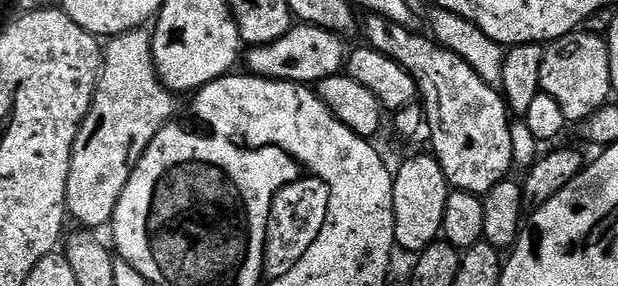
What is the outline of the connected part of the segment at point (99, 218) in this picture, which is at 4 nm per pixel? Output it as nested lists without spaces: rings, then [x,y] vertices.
[[[145,28],[128,30],[125,34],[110,37],[103,46],[103,65],[101,75],[95,88],[95,96],[87,116],[81,121],[77,139],[73,145],[71,168],[67,180],[67,200],[65,208],[70,219],[78,222],[78,227],[105,226],[113,221],[113,213],[119,204],[119,196],[123,196],[123,188],[127,188],[127,180],[137,166],[143,152],[155,140],[155,136],[164,126],[174,121],[172,90],[161,83],[153,59],[153,40],[150,31]]]

